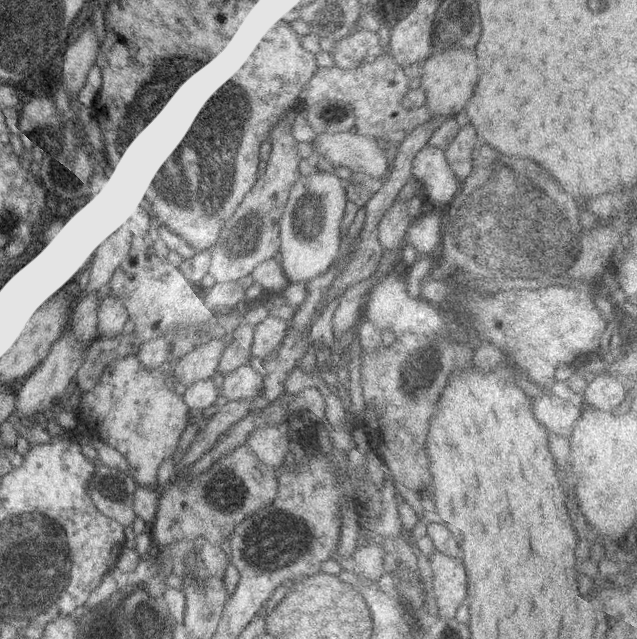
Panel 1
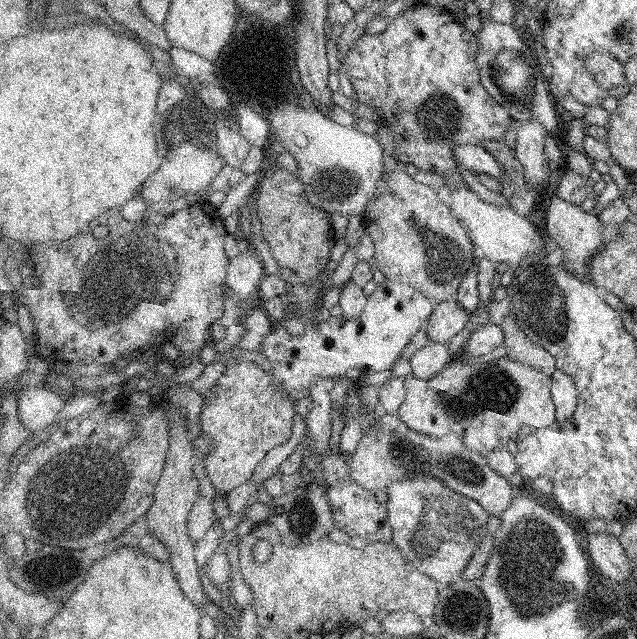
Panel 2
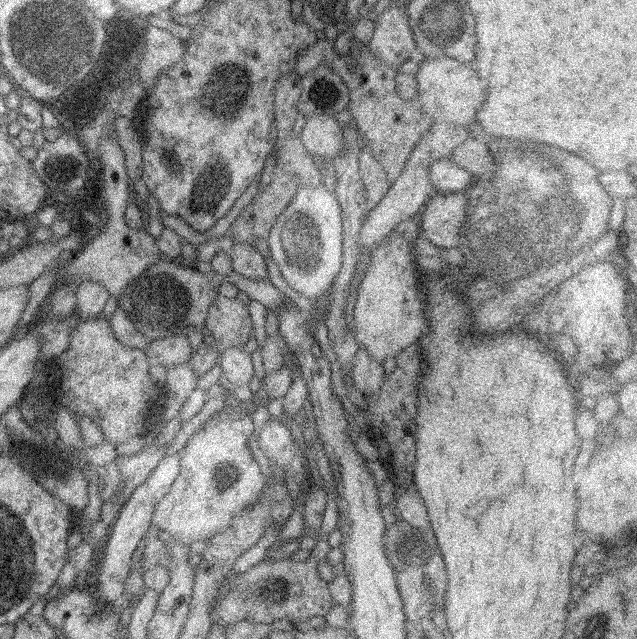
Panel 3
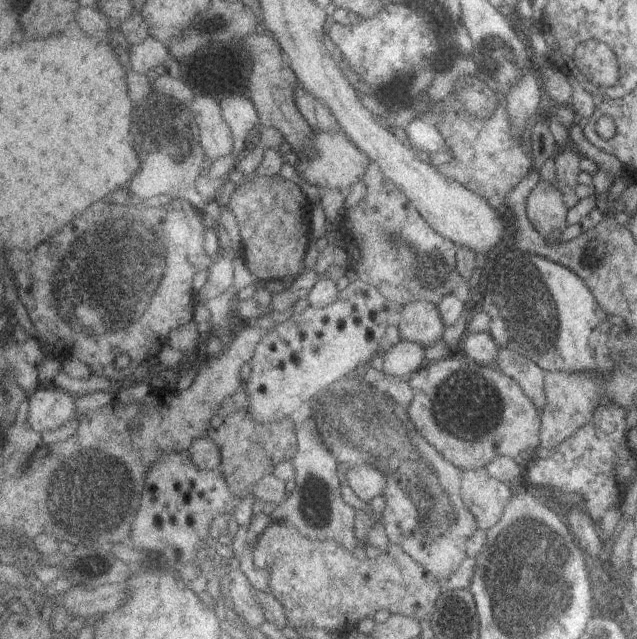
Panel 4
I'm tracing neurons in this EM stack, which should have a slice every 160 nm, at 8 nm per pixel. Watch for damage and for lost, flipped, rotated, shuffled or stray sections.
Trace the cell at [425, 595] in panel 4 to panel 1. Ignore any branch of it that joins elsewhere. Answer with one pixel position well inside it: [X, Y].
[327, 610]

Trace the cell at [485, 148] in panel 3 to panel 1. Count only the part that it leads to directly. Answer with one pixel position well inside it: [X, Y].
[459, 152]

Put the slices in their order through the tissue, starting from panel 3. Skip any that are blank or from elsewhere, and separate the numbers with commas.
3, 1, 2, 4

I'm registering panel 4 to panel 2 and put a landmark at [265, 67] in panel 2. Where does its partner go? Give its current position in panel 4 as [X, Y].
[250, 63]

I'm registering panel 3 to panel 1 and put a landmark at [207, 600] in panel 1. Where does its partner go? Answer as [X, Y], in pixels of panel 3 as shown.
[173, 585]

